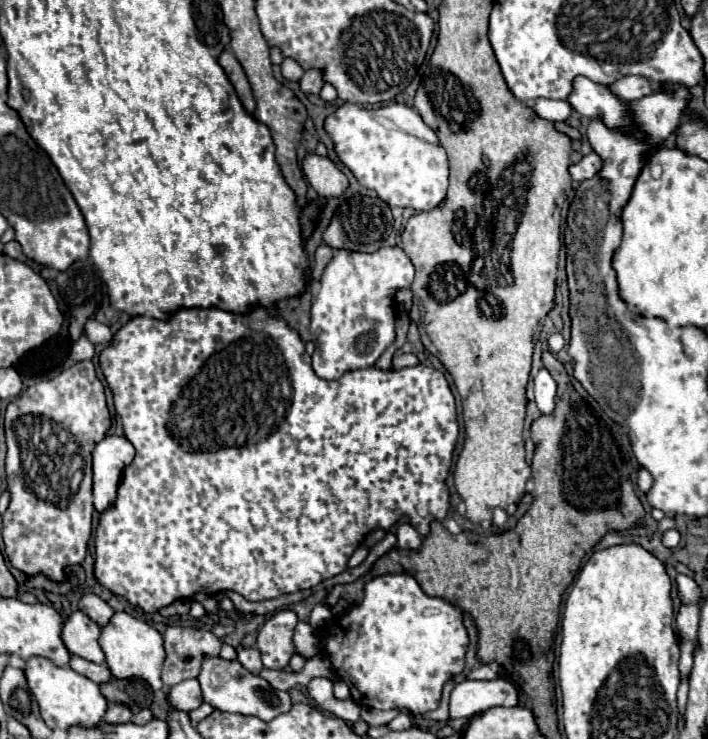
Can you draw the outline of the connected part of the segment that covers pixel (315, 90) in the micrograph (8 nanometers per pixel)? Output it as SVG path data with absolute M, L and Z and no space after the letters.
M311 68L311 70L305 70L303 78L301 78L301 90L305 94L319 94L319 90L323 88L323 72L317 70L317 68Z

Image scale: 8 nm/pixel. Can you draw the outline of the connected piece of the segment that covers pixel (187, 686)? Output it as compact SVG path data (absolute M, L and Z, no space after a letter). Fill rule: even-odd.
M183 680L175 684L173 688L167 690L167 702L173 710L179 712L191 712L201 706L201 692L199 692L199 682L193 680Z

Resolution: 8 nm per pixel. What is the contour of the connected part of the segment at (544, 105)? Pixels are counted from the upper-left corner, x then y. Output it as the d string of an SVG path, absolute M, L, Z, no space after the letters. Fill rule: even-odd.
M537 98L531 110L539 118L549 120L549 122L567 122L567 118L573 112L573 108L565 100L545 100L545 98Z

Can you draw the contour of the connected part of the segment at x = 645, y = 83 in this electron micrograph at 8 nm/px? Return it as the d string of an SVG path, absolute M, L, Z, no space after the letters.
M621 76L619 80L615 80L615 82L609 86L609 90L611 90L617 98L621 98L621 100L625 100L625 102L631 102L631 100L639 100L639 98L643 98L643 96L649 96L649 94L653 92L653 86L651 86L651 82L649 82L647 78L643 78L643 76Z

